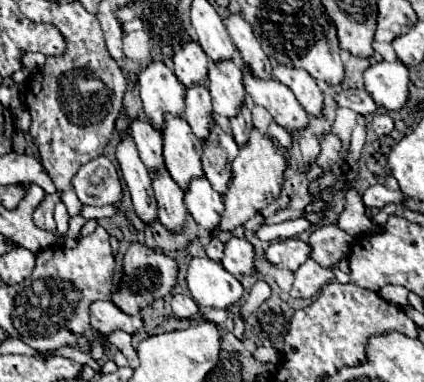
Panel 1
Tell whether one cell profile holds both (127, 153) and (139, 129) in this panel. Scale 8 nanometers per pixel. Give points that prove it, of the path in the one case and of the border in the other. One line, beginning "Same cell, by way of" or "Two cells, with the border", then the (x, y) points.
Two cells, with the border (128, 133), (134, 139), (140, 159), (149, 169), (149, 172), (151, 172)

